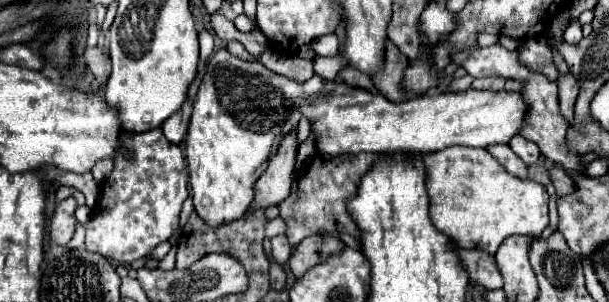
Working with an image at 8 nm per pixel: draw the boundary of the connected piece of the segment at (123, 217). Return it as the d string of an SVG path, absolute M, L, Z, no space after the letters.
M161 129L145 133L123 133L123 145L129 157L115 157L115 169L101 187L101 199L93 209L87 229L87 251L129 265L149 257L149 253L167 241L179 229L179 213L189 195L187 165L181 147L167 141Z

